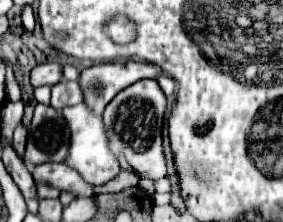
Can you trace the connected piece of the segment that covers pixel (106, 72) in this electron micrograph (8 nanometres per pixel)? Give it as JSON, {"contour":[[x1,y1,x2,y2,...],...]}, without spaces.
{"contour":[[109,62,109,64,93,64,83,68,79,74,79,86,83,90,85,104,93,110,93,114,103,114,105,106,127,86,143,78,157,78,161,68,145,62]]}

